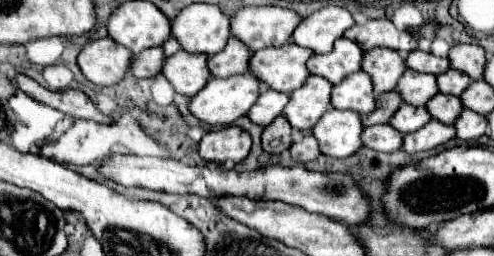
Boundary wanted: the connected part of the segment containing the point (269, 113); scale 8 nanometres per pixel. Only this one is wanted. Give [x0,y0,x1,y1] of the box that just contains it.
[246,87,288,127]

